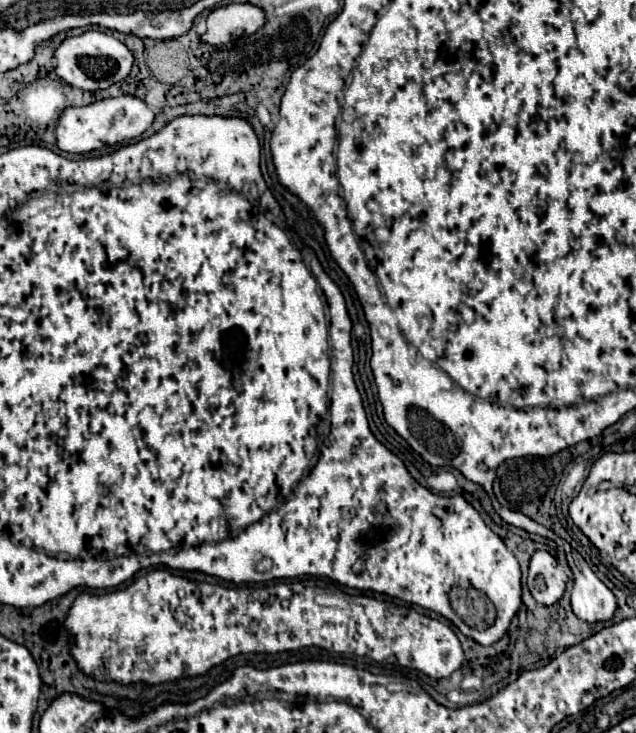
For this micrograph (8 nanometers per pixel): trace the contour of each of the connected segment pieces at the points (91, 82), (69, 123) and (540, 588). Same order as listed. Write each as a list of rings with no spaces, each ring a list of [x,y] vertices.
[[[88,30],[82,32],[80,36],[70,36],[66,38],[56,50],[54,50],[54,58],[56,58],[56,68],[54,72],[68,82],[74,88],[82,88],[82,90],[100,90],[100,88],[108,88],[120,80],[124,80],[130,74],[132,68],[132,54],[130,50],[116,40],[110,34],[104,34],[100,30]]]
[[[118,96],[118,98],[104,98],[80,108],[66,108],[56,124],[56,146],[62,152],[70,154],[84,154],[90,150],[98,150],[106,144],[118,144],[124,140],[138,138],[144,134],[150,124],[154,122],[154,112],[136,96]]]
[[[536,550],[530,558],[528,590],[538,604],[554,604],[566,588],[566,574],[562,566],[544,550]]]

